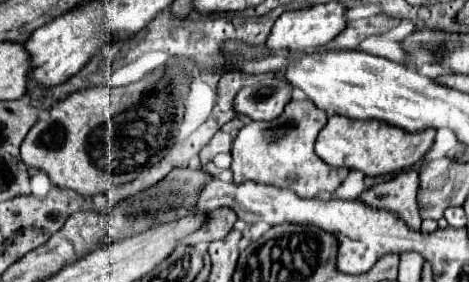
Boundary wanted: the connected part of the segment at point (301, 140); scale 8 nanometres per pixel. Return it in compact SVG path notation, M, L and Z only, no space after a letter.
M291 100L283 114L269 122L249 122L245 124L233 142L233 180L237 184L251 180L259 184L271 184L279 188L289 188L301 198L315 198L321 192L333 194L349 168L331 168L313 150L317 134L327 124L325 110L313 106L311 100Z

